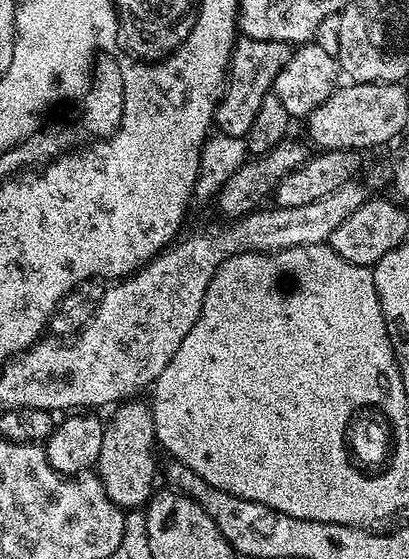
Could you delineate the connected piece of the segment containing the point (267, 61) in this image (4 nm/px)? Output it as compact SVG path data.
M245 36L237 40L228 58L228 76L220 99L216 102L214 125L219 132L231 137L247 138L248 128L254 123L254 115L258 115L258 107L262 107L262 99L266 99L266 95L272 92L278 71L286 67L293 52L293 46L287 41L255 41Z

